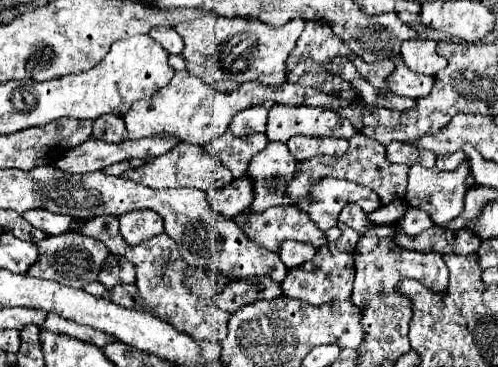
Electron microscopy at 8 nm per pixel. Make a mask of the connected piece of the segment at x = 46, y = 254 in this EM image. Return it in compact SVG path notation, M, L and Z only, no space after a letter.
M65 232L59 236L47 236L45 240L41 240L37 244L37 248L39 248L39 258L31 266L29 274L37 276L37 278L55 280L55 282L71 286L71 288L83 288L85 284L97 280L97 274L99 274L105 258L109 256L109 250L105 248L103 242L99 242L95 238L87 238L79 232Z

